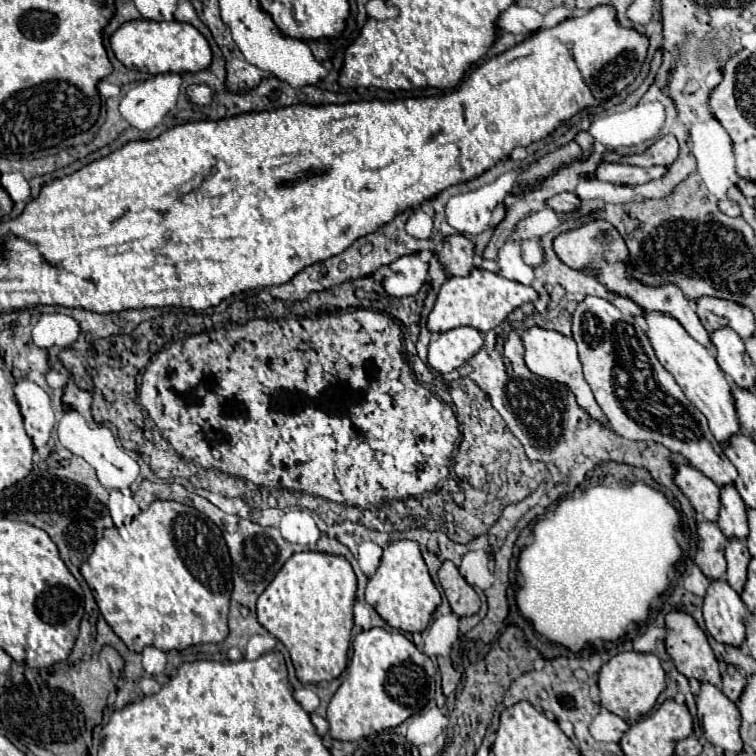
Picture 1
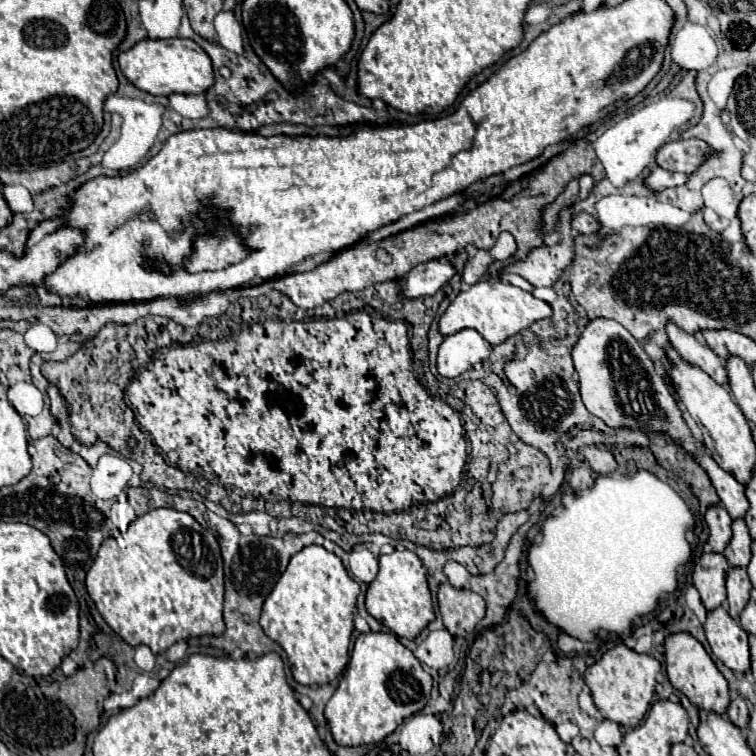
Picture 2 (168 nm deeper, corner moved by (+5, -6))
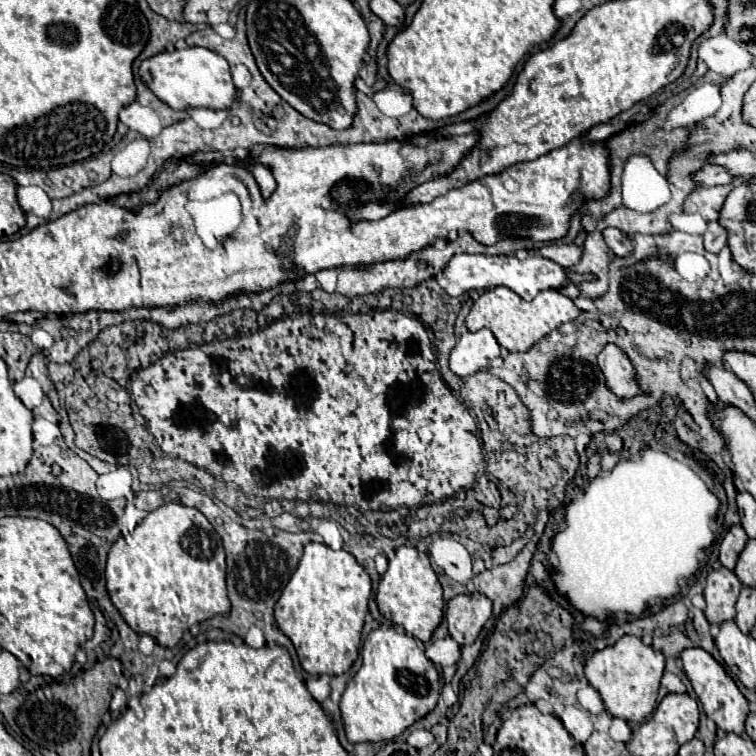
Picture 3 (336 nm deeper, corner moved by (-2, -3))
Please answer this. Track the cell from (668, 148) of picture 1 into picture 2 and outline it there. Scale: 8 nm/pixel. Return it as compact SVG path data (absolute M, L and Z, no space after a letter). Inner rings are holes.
M688 138L688 140L674 140L664 144L658 150L656 162L660 168L666 170L694 174L712 154L714 150L704 140Z

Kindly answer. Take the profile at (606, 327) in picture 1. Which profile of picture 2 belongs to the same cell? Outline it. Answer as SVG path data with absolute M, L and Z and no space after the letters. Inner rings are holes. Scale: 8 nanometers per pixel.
M604 318L592 320L584 328L580 340L576 342L572 358L574 358L574 368L580 376L580 394L584 406L594 416L604 420L612 428L626 426L640 432L666 432L678 444L682 444L690 454L692 450L696 450L700 466L708 470L708 476L732 520L746 516L750 504L744 494L744 486L740 486L732 478L732 474L720 470L720 466L716 466L712 456L706 454L706 448L692 436L688 424L682 418L682 410L678 406L678 400L674 398L672 388L666 384L664 378L660 378L654 372L654 364L644 352L642 344L636 342L636 338L632 338L632 334L628 334L628 330L622 324Z

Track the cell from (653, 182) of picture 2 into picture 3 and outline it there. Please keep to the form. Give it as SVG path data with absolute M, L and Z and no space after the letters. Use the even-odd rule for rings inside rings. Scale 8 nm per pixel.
M705 165L705 167L697 169L695 173L691 173L691 179L697 185L725 185L725 183L733 181L733 175L729 175L719 165Z

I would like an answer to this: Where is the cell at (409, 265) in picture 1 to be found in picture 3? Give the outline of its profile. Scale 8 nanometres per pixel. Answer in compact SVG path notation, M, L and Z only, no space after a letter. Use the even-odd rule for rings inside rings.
M453 255L447 263L447 267L443 267L439 281L441 287L445 289L445 293L449 297L459 297L463 291L469 289L489 289L489 287L497 287L497 285L505 285L509 289L513 289L517 295L521 295L525 301L531 301L539 291L543 289L557 289L561 285L567 285L571 281L583 281L583 279L593 279L591 275L575 275L569 273L565 267L559 267L557 263L543 259L539 255L525 255L525 257L515 257L515 255Z

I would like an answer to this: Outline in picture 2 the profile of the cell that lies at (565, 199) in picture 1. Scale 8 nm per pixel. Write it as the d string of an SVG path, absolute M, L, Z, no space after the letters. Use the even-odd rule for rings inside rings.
M578 214L572 220L572 226L576 228L578 234L596 234L600 230L600 222L592 218L590 214Z

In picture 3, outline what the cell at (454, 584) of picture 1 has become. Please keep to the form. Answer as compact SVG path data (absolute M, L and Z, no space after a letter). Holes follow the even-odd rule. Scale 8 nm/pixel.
M461 593L449 599L445 619L449 633L459 645L469 645L491 617L491 599L479 593Z

